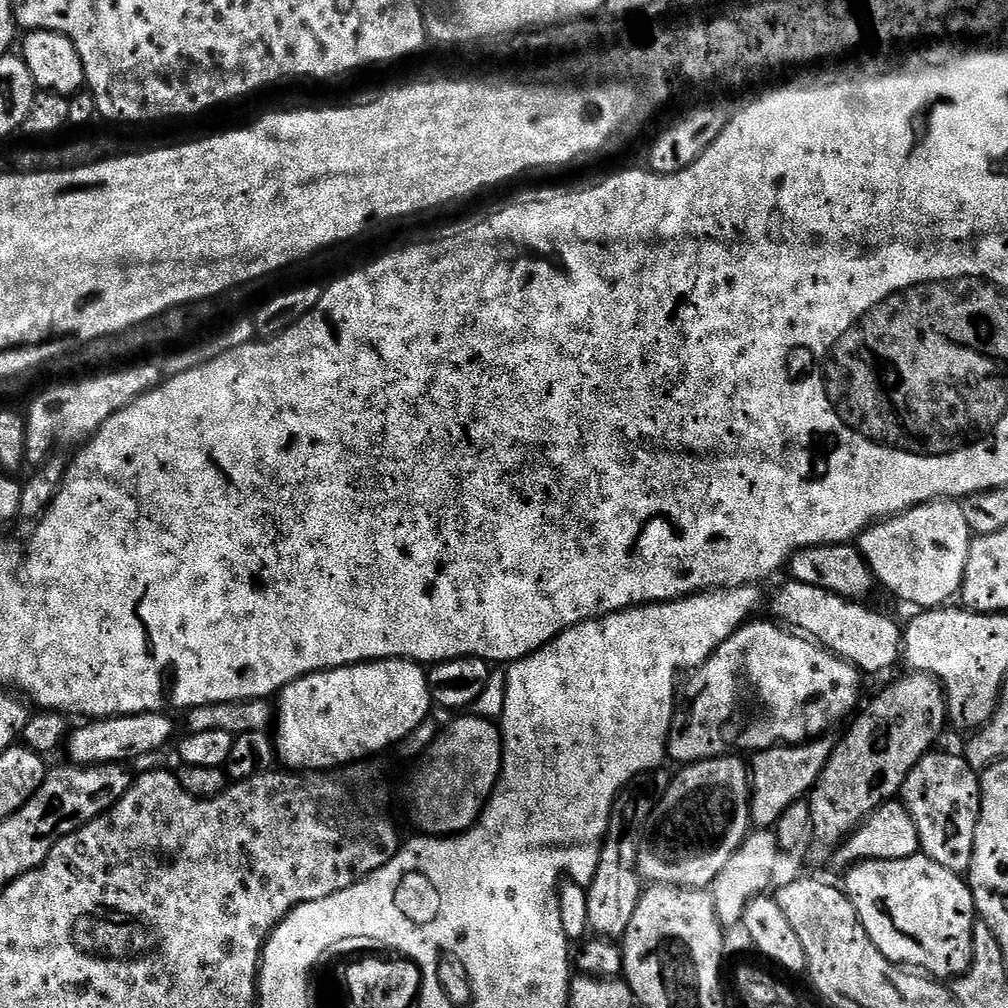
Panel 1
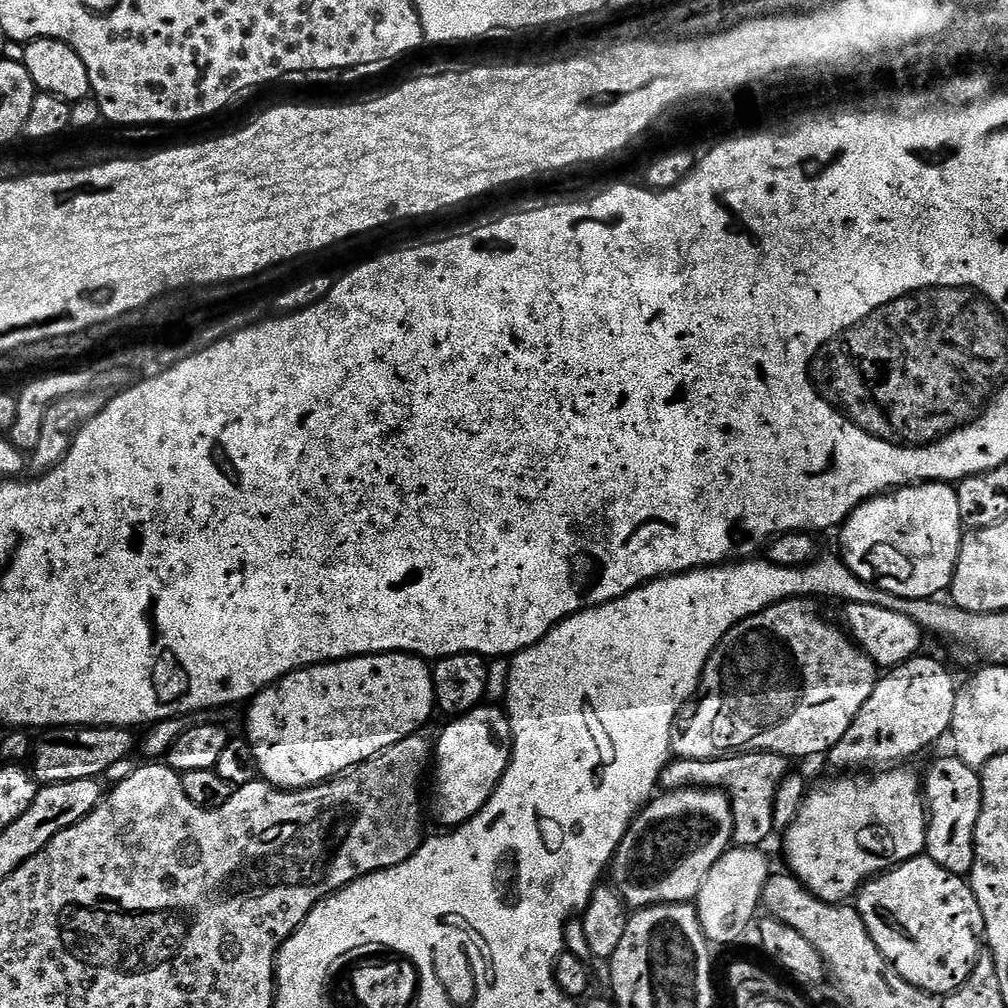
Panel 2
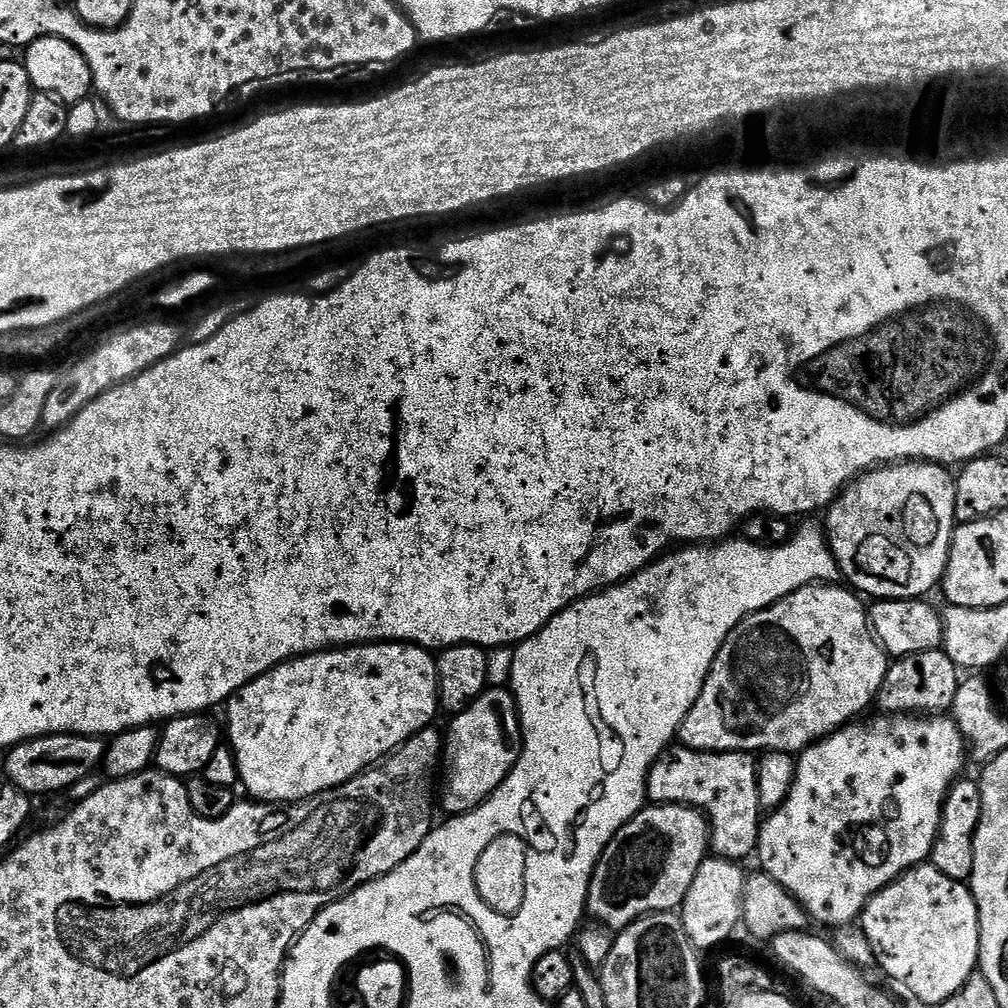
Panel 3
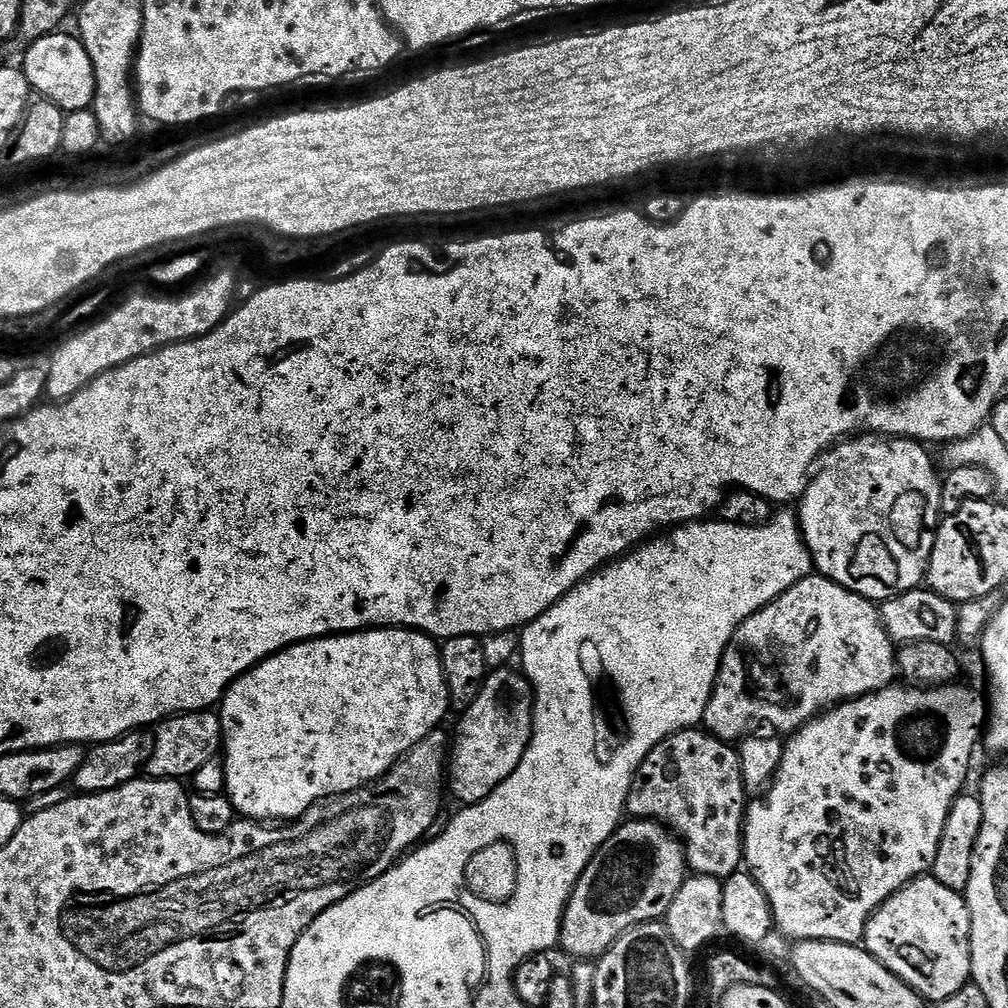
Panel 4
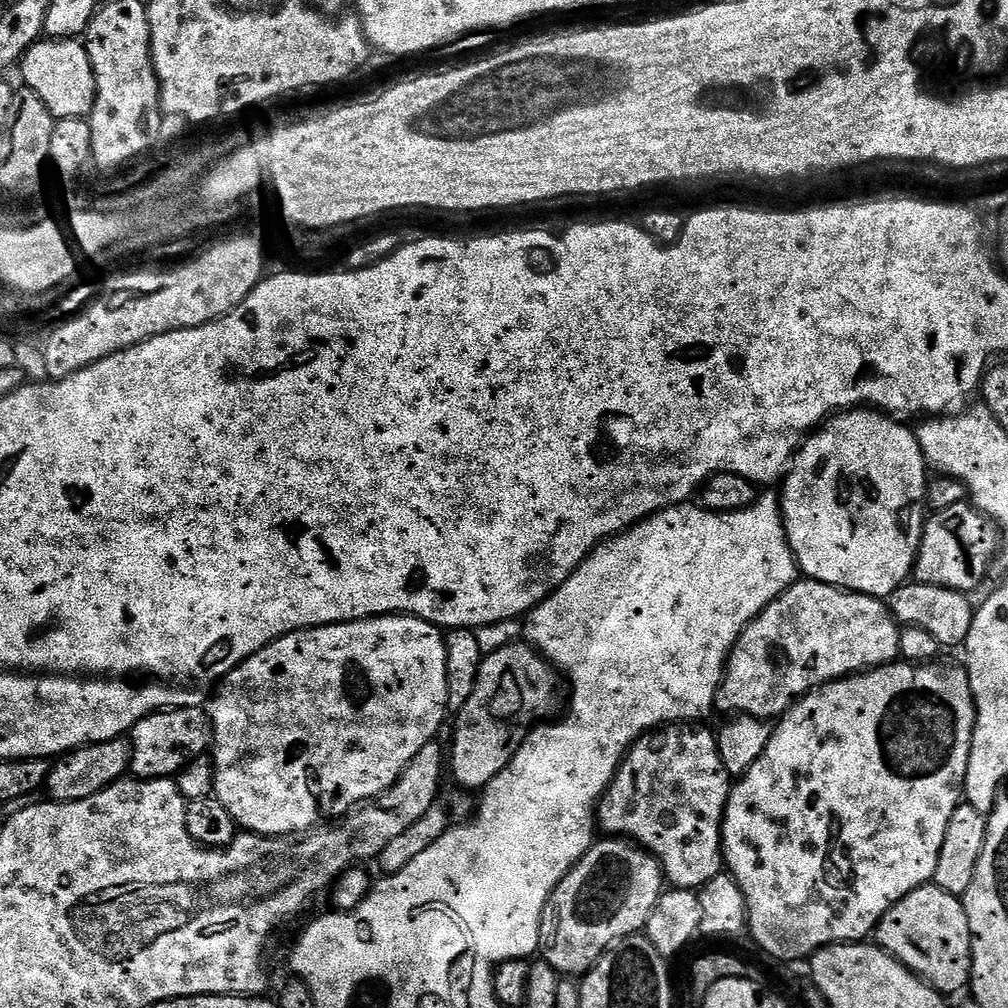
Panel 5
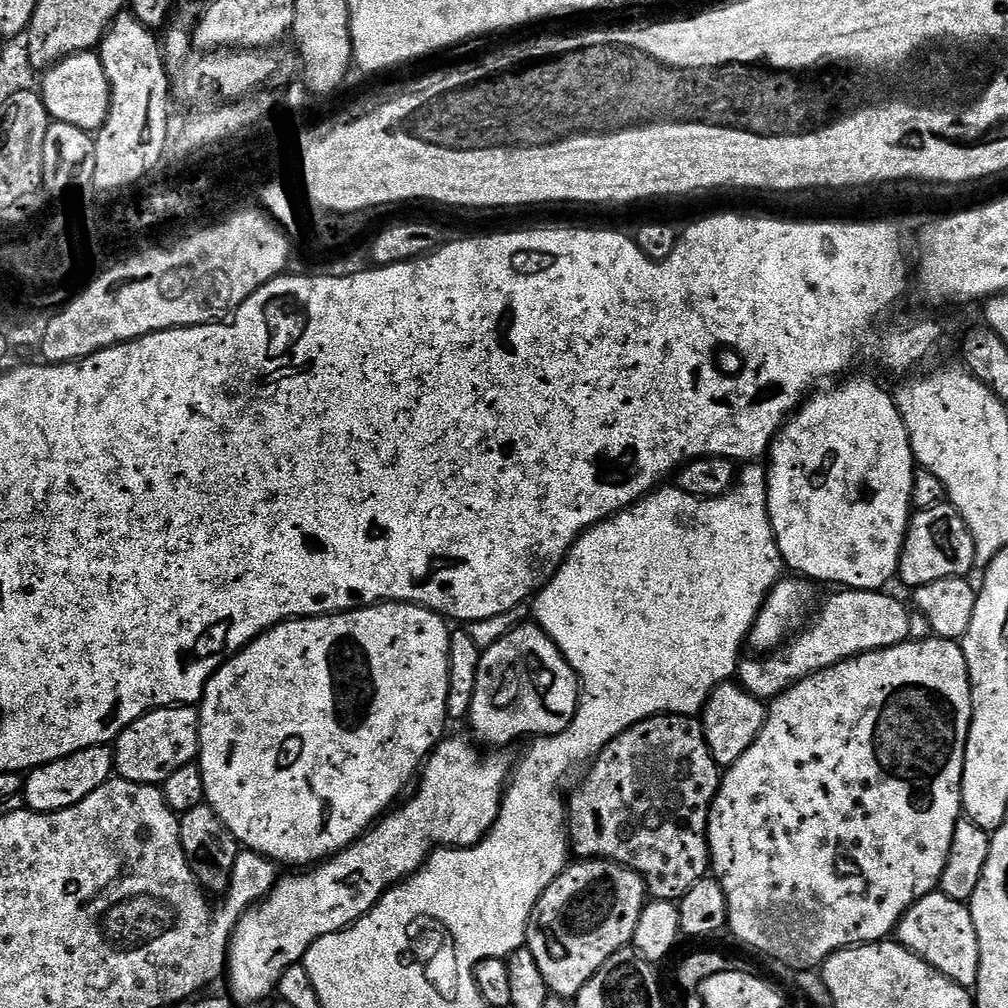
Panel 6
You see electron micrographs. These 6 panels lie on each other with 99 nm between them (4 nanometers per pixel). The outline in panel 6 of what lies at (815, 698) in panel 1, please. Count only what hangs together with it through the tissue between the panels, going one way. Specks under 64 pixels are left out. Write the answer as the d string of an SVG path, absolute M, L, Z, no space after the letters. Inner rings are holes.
M836 590L833 592L836 593L824 605L821 603L815 609L814 615L805 623L804 627L775 652L765 655L763 658L752 658L756 660L741 659L738 665L740 687L745 688L751 696L757 696L760 700L770 702L774 697L781 696L790 685L796 684L799 680L805 680L806 677L818 670L826 670L838 662L860 656L863 652L893 648L896 644L902 644L908 639L910 634L909 609L904 608L902 601L887 596L889 594L887 591Z

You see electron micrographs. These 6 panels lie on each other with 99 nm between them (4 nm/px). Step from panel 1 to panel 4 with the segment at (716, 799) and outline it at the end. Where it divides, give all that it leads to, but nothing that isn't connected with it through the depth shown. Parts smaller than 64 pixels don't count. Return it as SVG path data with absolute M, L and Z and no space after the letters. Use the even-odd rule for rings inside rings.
M635 818L621 823L578 878L560 923L559 947L576 960L603 956L631 928L667 917L670 902L682 890L689 872L684 845L663 824Z

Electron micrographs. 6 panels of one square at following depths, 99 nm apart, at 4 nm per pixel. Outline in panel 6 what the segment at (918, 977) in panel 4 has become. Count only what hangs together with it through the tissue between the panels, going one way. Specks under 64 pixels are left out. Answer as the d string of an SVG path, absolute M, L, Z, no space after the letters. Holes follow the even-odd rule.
M939 890L922 897L900 917L898 942L904 948L909 948L915 956L921 956L931 968L936 968L946 978L958 982L963 988L975 989L980 969L980 947L978 946L978 930L974 930L972 909L967 903L954 898L946 898L946 894Z

